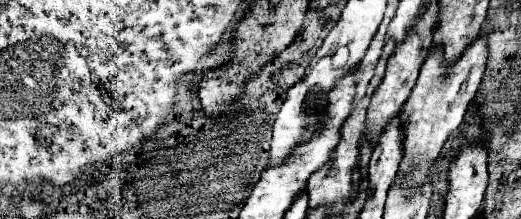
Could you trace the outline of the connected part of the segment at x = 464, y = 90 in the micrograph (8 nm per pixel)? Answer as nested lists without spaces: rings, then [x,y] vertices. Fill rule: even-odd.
[[[482,28],[480,36],[464,50],[464,56],[460,56],[460,60],[452,64],[452,68],[444,64],[444,56],[440,56],[440,52],[430,52],[430,56],[426,58],[420,70],[418,82],[410,98],[406,100],[404,108],[400,110],[400,116],[404,122],[404,158],[396,174],[396,182],[402,182],[406,186],[420,186],[428,174],[430,164],[440,154],[440,148],[444,146],[446,138],[454,130],[458,130],[458,126],[462,124],[466,108],[476,96],[484,70],[486,70],[486,62],[488,62],[486,34],[488,32],[490,32],[488,28]]]

